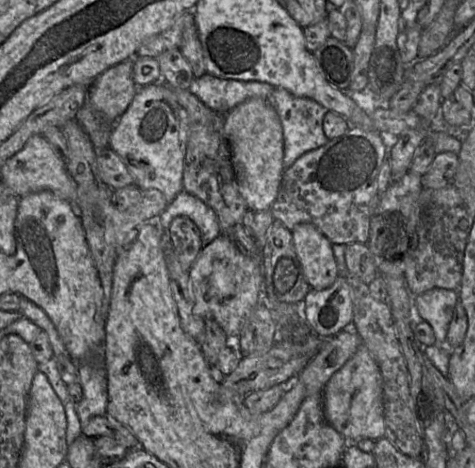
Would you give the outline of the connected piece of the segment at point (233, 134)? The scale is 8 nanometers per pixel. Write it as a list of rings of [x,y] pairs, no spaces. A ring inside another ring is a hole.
[[[249,98],[224,115],[223,132],[230,146],[238,189],[248,209],[269,210],[277,198],[285,170],[283,130],[277,112],[267,99]]]

